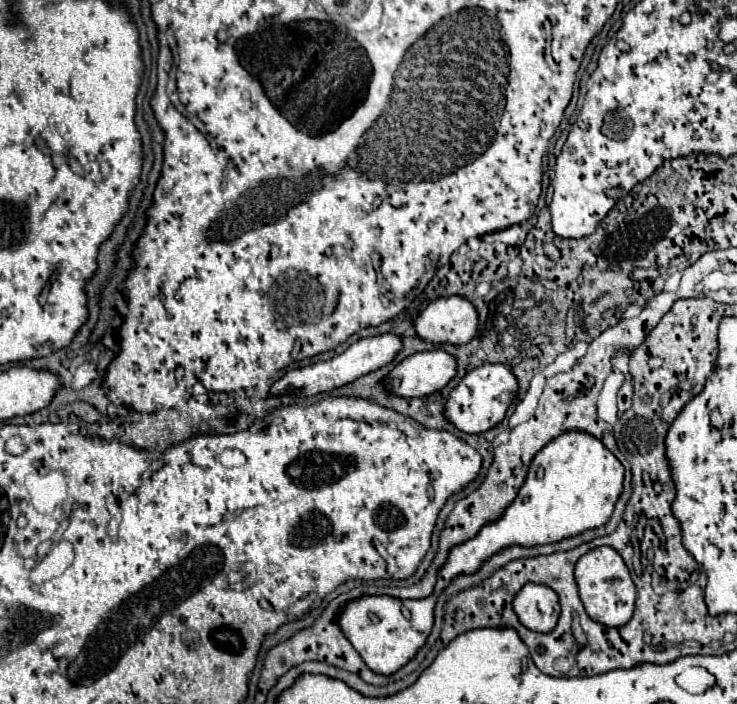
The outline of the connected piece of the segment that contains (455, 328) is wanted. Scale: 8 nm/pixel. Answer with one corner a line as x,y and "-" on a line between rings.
464,296
438,298
416,318
414,330
434,344
466,344
476,336
478,312

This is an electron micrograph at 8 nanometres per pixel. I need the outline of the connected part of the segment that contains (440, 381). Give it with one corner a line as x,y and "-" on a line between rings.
426,350
404,358
384,380
384,386
398,396
414,398
442,390
454,376
458,364
446,350

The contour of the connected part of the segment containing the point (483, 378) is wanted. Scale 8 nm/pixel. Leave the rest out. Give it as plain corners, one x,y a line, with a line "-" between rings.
484,364
470,370
462,382
450,392
446,402
446,418
466,434
482,434
496,424
500,424
506,416
508,406
512,404
518,392
518,382
510,366
506,364

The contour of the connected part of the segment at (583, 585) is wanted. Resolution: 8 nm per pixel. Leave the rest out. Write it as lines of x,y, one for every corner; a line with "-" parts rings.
600,546
584,554
576,564
576,584
580,600
594,622
600,622
608,628
618,628
630,622
634,612
636,588
630,578
630,570
626,568
622,556
614,548

